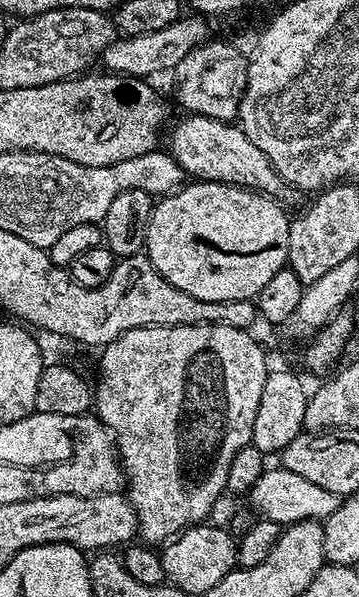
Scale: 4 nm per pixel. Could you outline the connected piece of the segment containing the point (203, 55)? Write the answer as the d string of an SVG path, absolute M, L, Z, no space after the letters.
M211 40L186 55L174 71L181 105L199 117L233 122L239 116L241 96L248 78L248 60L234 47L233 42Z

